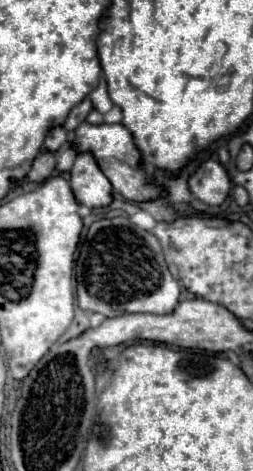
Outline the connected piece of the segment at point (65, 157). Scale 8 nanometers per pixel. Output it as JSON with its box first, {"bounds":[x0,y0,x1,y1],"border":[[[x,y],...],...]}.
{"bounds":[56,142,76,172],"border":[[[70,142],[66,146],[62,146],[62,150],[58,150],[58,164],[56,164],[56,170],[58,172],[68,172],[74,164],[74,158],[76,158],[76,150],[70,146]]]}

